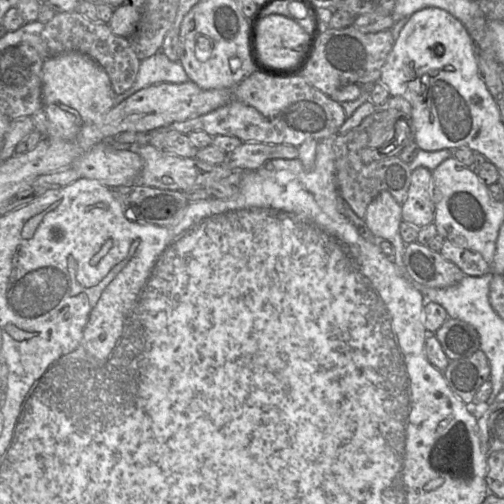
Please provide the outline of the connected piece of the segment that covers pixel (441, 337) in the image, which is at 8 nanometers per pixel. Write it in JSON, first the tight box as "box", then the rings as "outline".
{"box":[434,317,479,360],"outline":[[[448,317],[434,334],[448,359],[459,360],[479,350],[479,336],[470,324]]]}

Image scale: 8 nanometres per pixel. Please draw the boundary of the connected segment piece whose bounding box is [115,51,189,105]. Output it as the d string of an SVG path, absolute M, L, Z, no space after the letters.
M161 51L141 60L136 80L123 94L116 94L115 105L127 99L137 91L159 83L181 84L189 81L180 62L172 62Z

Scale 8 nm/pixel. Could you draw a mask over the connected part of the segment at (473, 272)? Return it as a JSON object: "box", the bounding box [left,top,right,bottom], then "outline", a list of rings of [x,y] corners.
{"box":[439,239,491,277],"outline":[[[444,239],[439,253],[458,266],[466,276],[479,277],[491,273],[491,265],[480,253],[457,246],[451,240]]]}

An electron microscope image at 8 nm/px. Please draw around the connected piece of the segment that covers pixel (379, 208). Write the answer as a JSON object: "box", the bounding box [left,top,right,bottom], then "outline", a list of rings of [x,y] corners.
{"box":[364,191,409,279],"outline":[[[382,191],[367,207],[364,222],[371,232],[386,239],[395,247],[395,264],[402,274],[409,279],[403,263],[406,245],[400,234],[402,205],[388,191]]]}

